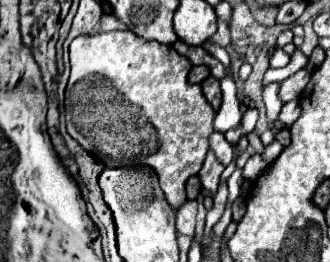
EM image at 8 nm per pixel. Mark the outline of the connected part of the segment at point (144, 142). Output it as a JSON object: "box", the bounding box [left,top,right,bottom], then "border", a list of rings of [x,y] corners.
{"box":[64,31,216,209],"border":[[[108,31],[76,37],[70,43],[70,65],[72,73],[64,99],[68,133],[106,167],[152,167],[160,177],[160,189],[168,203],[180,209],[188,199],[186,181],[198,175],[204,165],[216,117],[216,111],[202,93],[202,85],[188,83],[188,73],[194,67],[190,59],[180,55],[172,45],[142,41],[132,31]]]}

